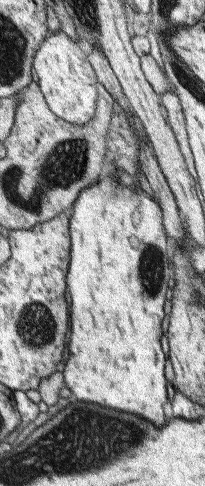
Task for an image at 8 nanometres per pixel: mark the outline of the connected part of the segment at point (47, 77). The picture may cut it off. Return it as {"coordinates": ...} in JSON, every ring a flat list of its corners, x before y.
{"coordinates":[[62,30,52,33,40,47,35,60,36,79,50,106,58,116,77,125,85,125,95,115,98,100,96,75,87,47]]}

